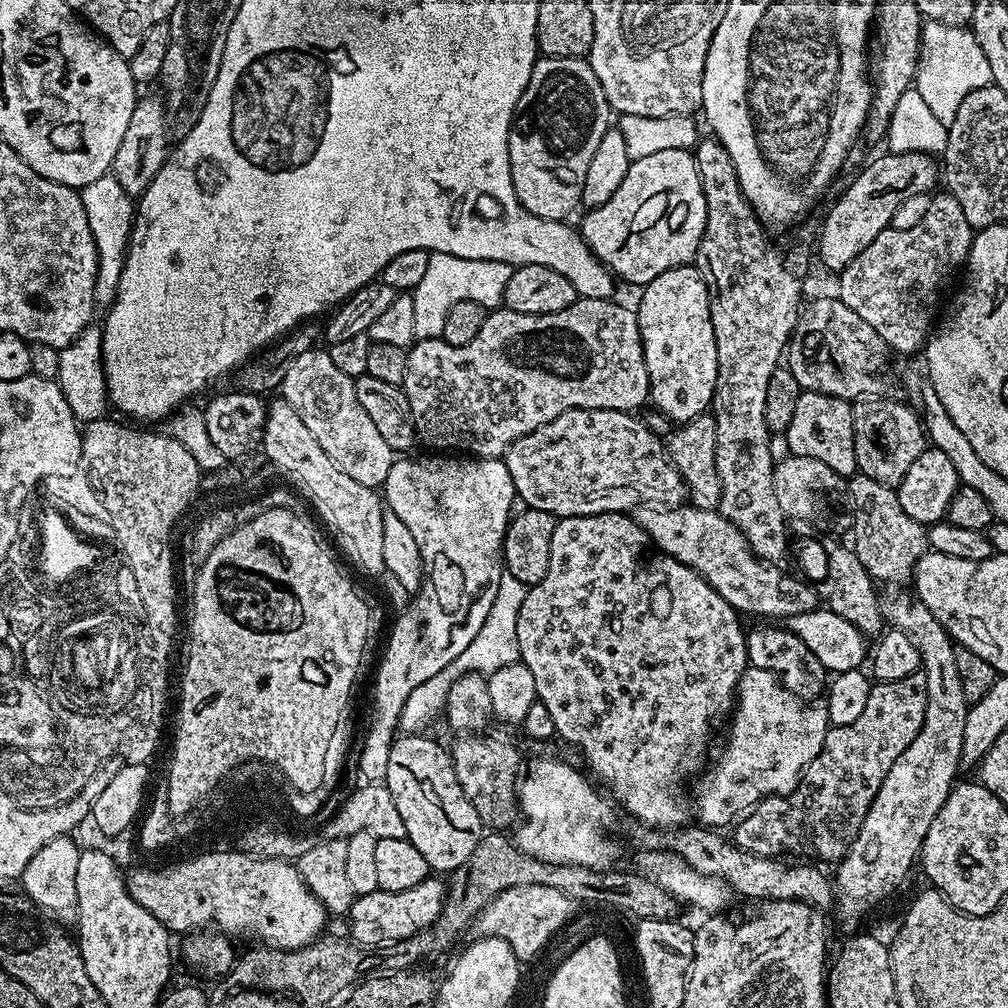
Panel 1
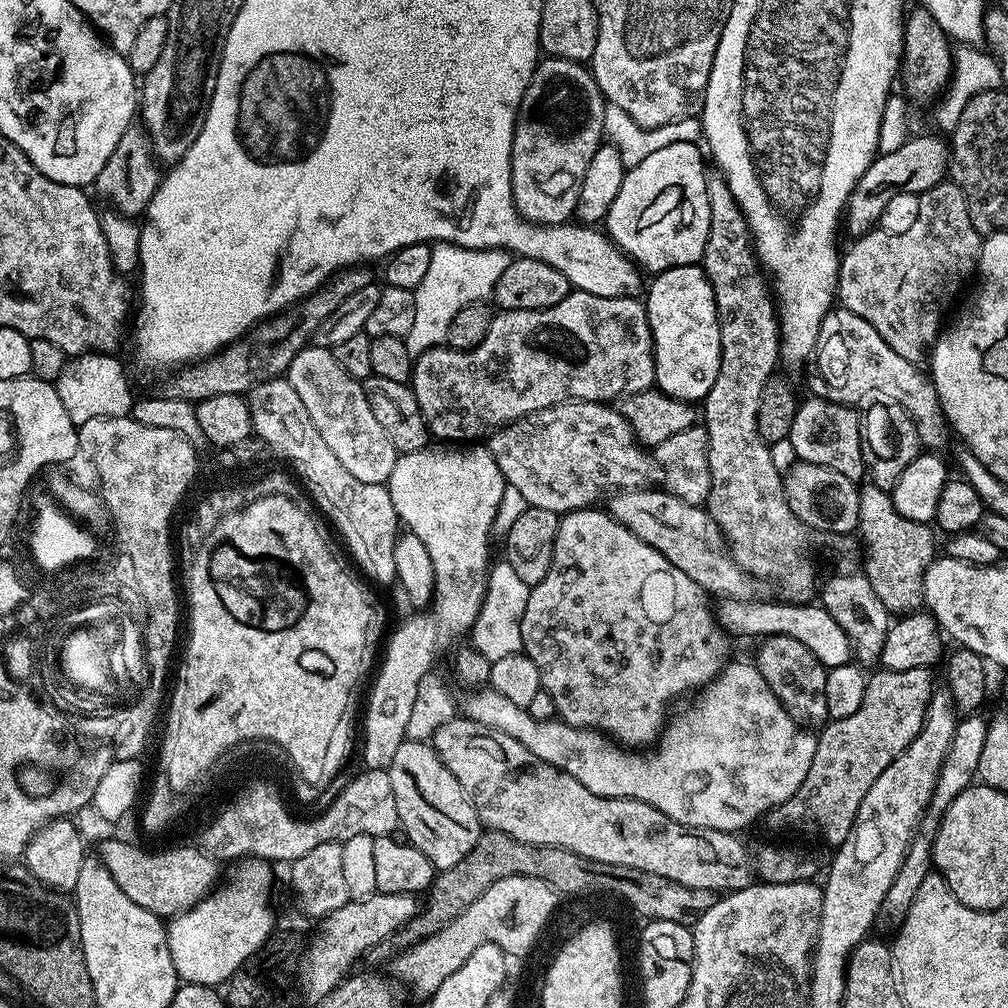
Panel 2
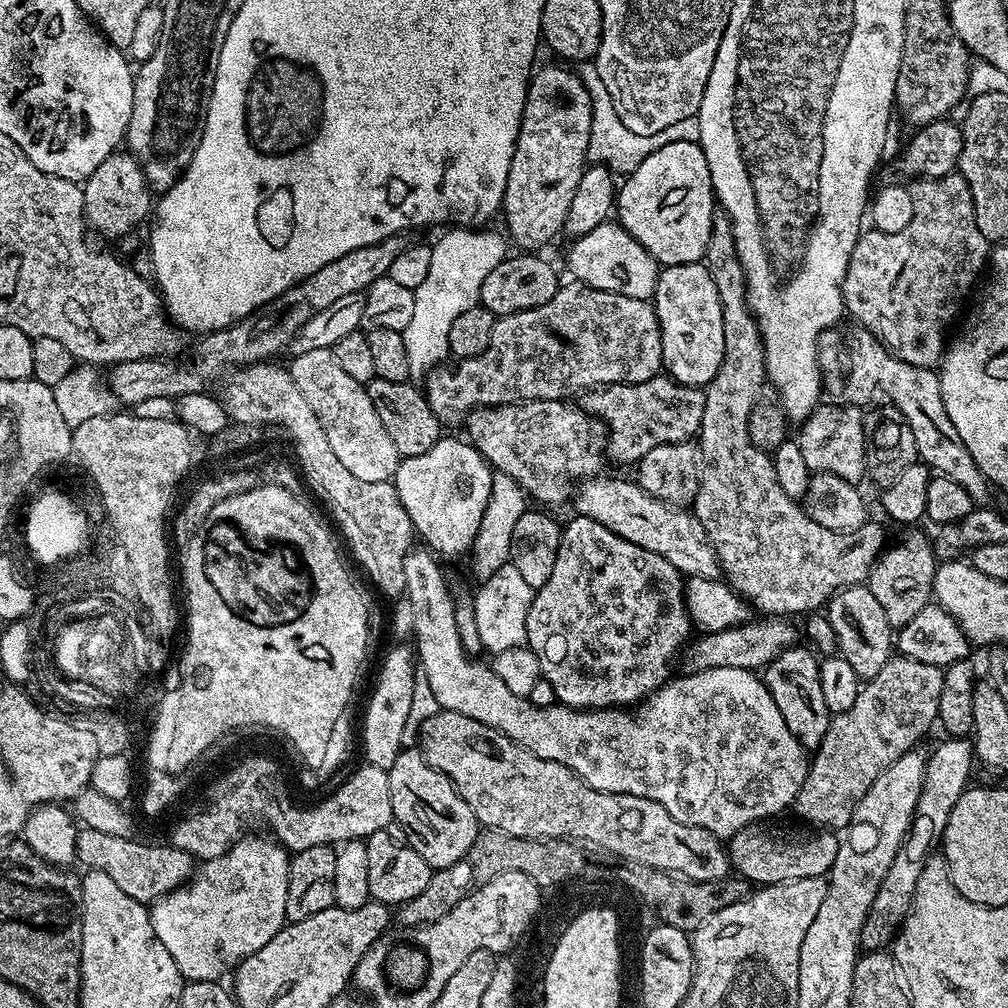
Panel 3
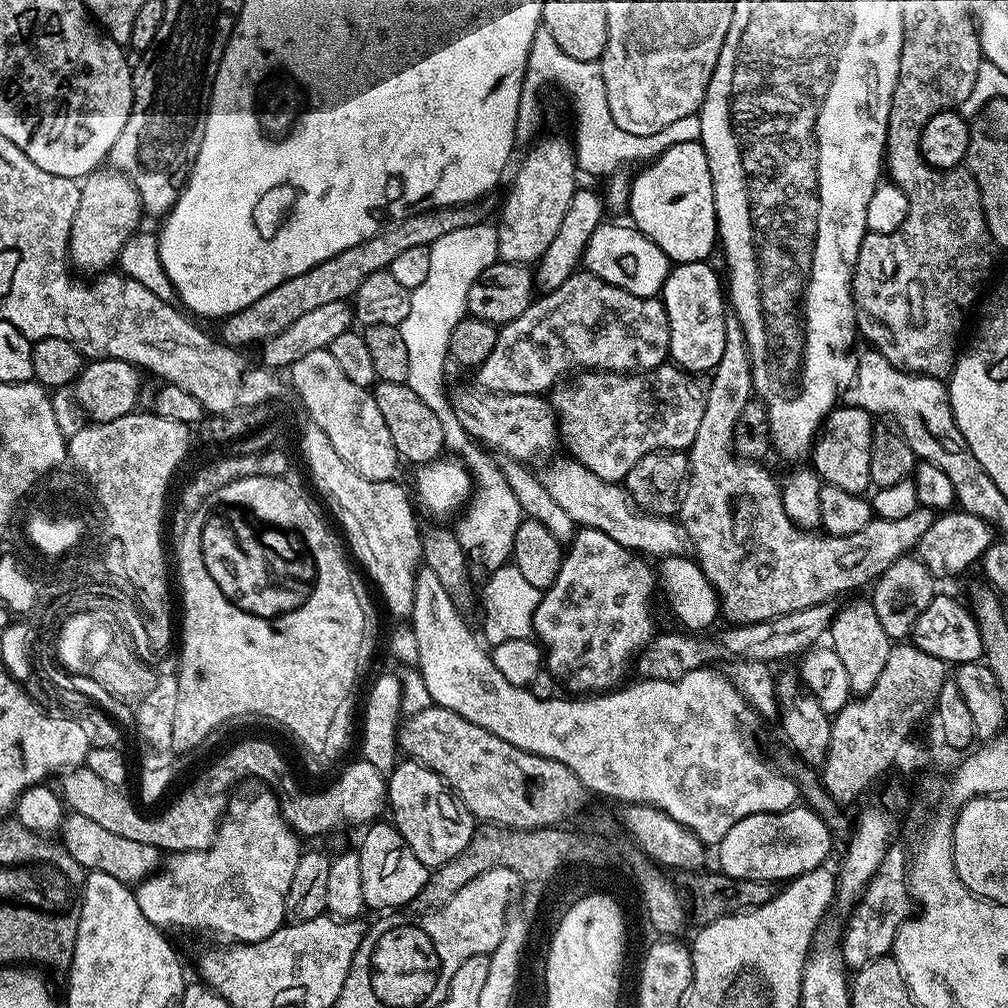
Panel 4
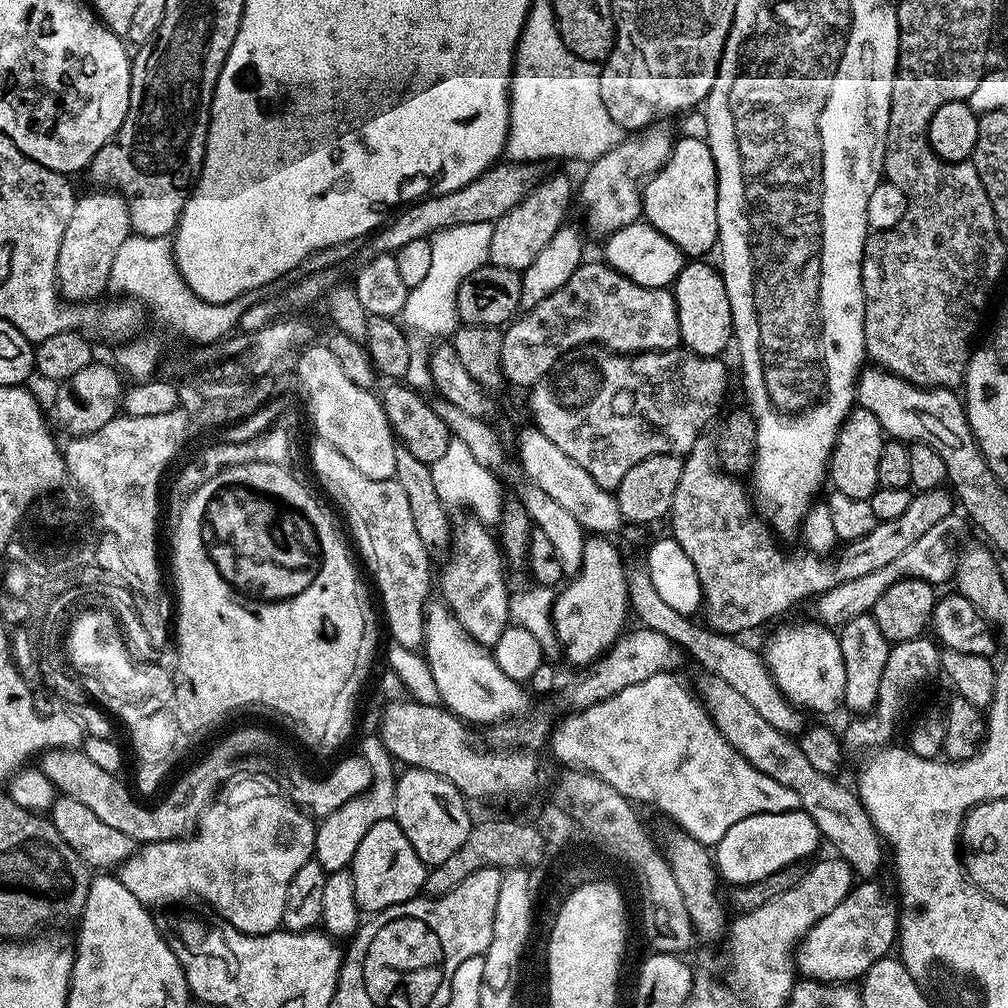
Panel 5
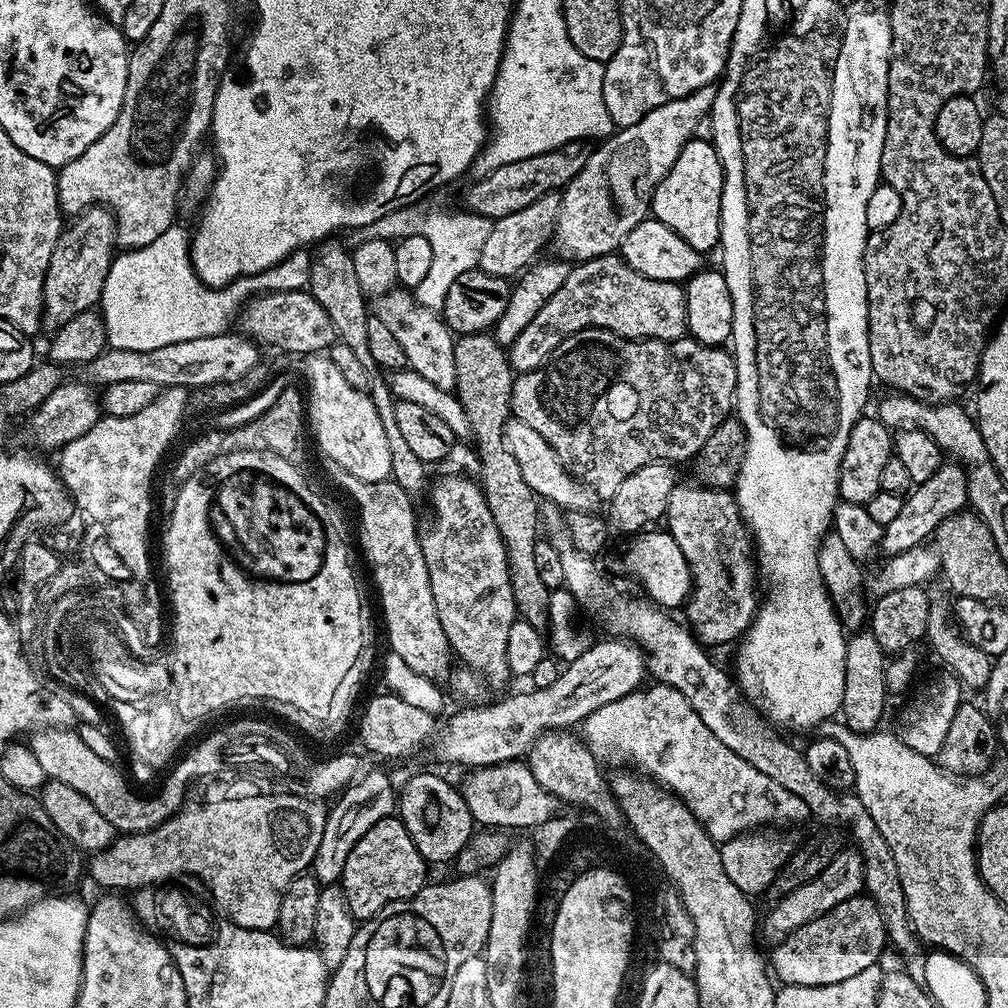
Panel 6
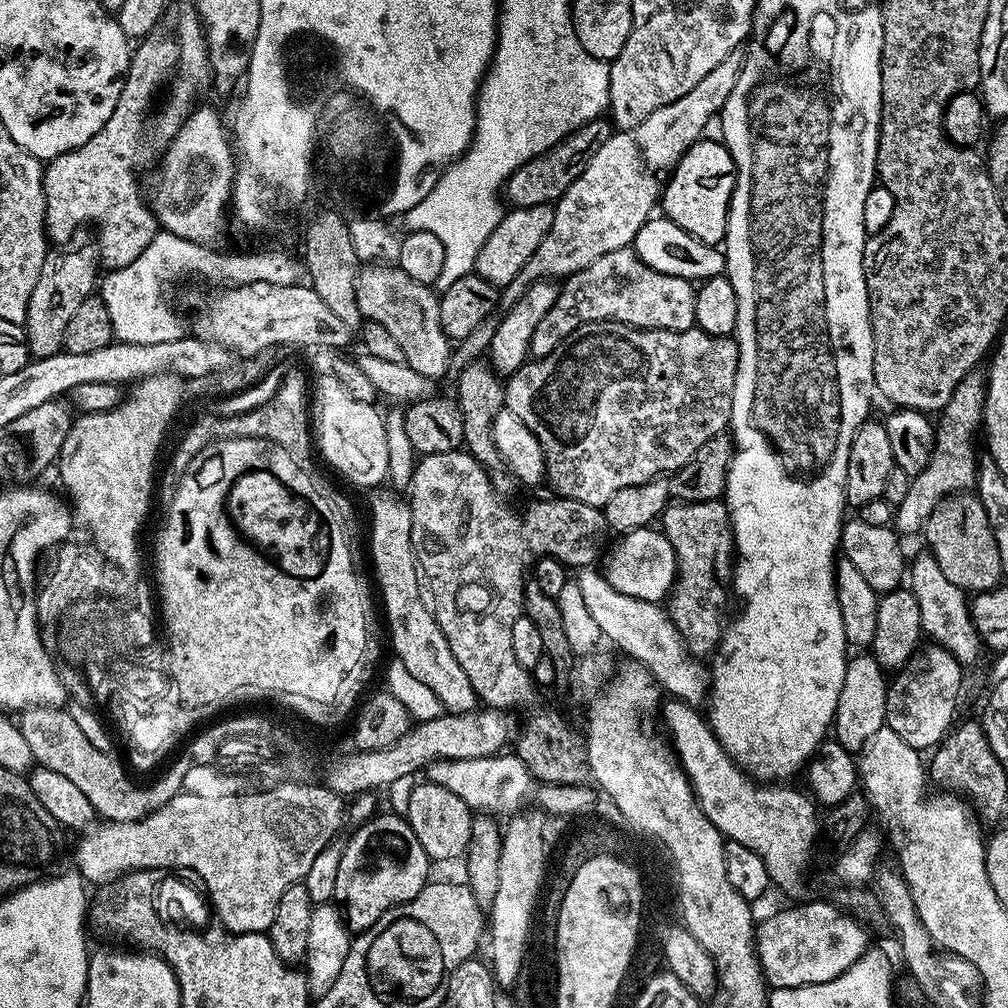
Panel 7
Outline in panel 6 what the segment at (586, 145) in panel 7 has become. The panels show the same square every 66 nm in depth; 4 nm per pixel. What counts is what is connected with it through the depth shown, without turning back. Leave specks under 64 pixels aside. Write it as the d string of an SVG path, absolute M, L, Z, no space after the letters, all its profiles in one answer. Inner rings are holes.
M573 140L562 148L552 152L543 152L530 158L522 158L518 162L510 162L506 166L498 166L498 170L481 176L468 188L464 200L469 209L479 217L487 217L495 222L516 211L526 209L532 202L537 202L548 192L563 189L565 185L582 170L590 153L584 140Z

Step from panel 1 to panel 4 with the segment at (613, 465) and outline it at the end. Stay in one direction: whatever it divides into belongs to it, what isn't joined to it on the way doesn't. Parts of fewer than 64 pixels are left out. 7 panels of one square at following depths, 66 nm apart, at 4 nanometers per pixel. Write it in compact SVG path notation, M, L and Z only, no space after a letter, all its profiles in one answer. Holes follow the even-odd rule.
M471 386L472 388L460 388L456 393L451 393L450 396L450 412L454 417L456 415L455 423L462 430L466 430L472 439L479 442L485 449L491 450L493 453L499 454L501 457L508 457L512 460L523 462L531 462L539 452L548 452L555 444L558 444L558 421L556 413L552 411L552 405L543 395L540 394L510 394L509 392L486 392L479 386Z

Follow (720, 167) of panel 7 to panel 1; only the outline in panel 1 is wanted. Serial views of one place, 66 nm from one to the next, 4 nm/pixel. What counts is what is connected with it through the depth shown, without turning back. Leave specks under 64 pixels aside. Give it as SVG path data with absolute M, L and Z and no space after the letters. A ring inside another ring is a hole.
M661 150L659 154L634 160L626 178L622 178L622 186L614 190L614 198L583 214L584 221L578 224L578 231L613 277L621 276L628 284L643 286L658 278L658 274L666 274L666 270L691 265L706 230L706 198L702 194L695 155L689 150Z

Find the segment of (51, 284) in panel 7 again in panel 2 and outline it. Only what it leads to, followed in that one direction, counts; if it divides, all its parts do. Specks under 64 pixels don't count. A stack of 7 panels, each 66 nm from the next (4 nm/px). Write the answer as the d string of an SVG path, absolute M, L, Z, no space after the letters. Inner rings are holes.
M134 122L124 131L122 138L118 138L118 146L114 146L114 154L106 158L106 166L102 166L94 182L94 188L112 203L109 205L121 216L136 218L139 217L139 212L140 215L147 213L150 198L154 198L161 179L162 168L152 155L148 131L145 130L143 123Z

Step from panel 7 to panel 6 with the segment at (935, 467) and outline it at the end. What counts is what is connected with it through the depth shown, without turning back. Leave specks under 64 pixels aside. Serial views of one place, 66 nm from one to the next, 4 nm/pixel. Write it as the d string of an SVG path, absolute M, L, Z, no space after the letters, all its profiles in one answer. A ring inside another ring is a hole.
M955 462L941 463L934 478L915 485L912 491L904 496L902 510L894 522L883 525L883 536L879 547L885 557L897 556L914 546L931 541L936 535L936 528L952 515L965 511L968 503L968 487L964 469Z

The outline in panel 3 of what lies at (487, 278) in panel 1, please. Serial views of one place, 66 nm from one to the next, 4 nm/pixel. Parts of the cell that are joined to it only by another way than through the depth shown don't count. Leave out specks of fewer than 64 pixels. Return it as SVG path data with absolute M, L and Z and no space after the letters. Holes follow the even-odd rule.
M456 226L445 231L448 233L440 241L432 244L430 270L422 286L418 286L413 291L414 314L411 315L410 322L403 331L406 342L406 359L410 361L410 374L413 381L423 381L433 368L443 365L447 361L444 359L449 359L450 326L454 318L458 318L458 314L462 314L465 310L479 305L482 282L486 282L486 274L490 274L490 270L494 270L494 266L498 266L498 262L502 262L504 257L509 255L509 241L501 233L500 237L496 232L484 231L488 230L477 230L472 226Z

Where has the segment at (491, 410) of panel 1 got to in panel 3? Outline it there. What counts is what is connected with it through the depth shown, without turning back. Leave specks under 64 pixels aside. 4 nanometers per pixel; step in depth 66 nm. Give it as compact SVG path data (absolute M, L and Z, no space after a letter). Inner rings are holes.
M561 283L546 306L499 317L494 334L490 334L490 346L482 354L459 361L457 368L437 366L428 373L422 391L441 425L463 425L473 410L481 408L518 404L522 400L564 400L605 384L637 384L661 375L662 334L655 307L646 300L626 298L626 294L610 294L610 290L571 283Z

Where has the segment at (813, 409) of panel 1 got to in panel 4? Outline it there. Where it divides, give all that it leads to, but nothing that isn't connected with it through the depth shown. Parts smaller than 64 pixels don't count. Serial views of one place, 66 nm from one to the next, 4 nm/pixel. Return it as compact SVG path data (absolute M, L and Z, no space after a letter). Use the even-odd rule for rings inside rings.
M837 406L829 412L810 449L811 467L815 469L825 485L832 484L854 495L861 495L869 491L872 484L870 446L872 445L873 427L873 413L861 408Z

